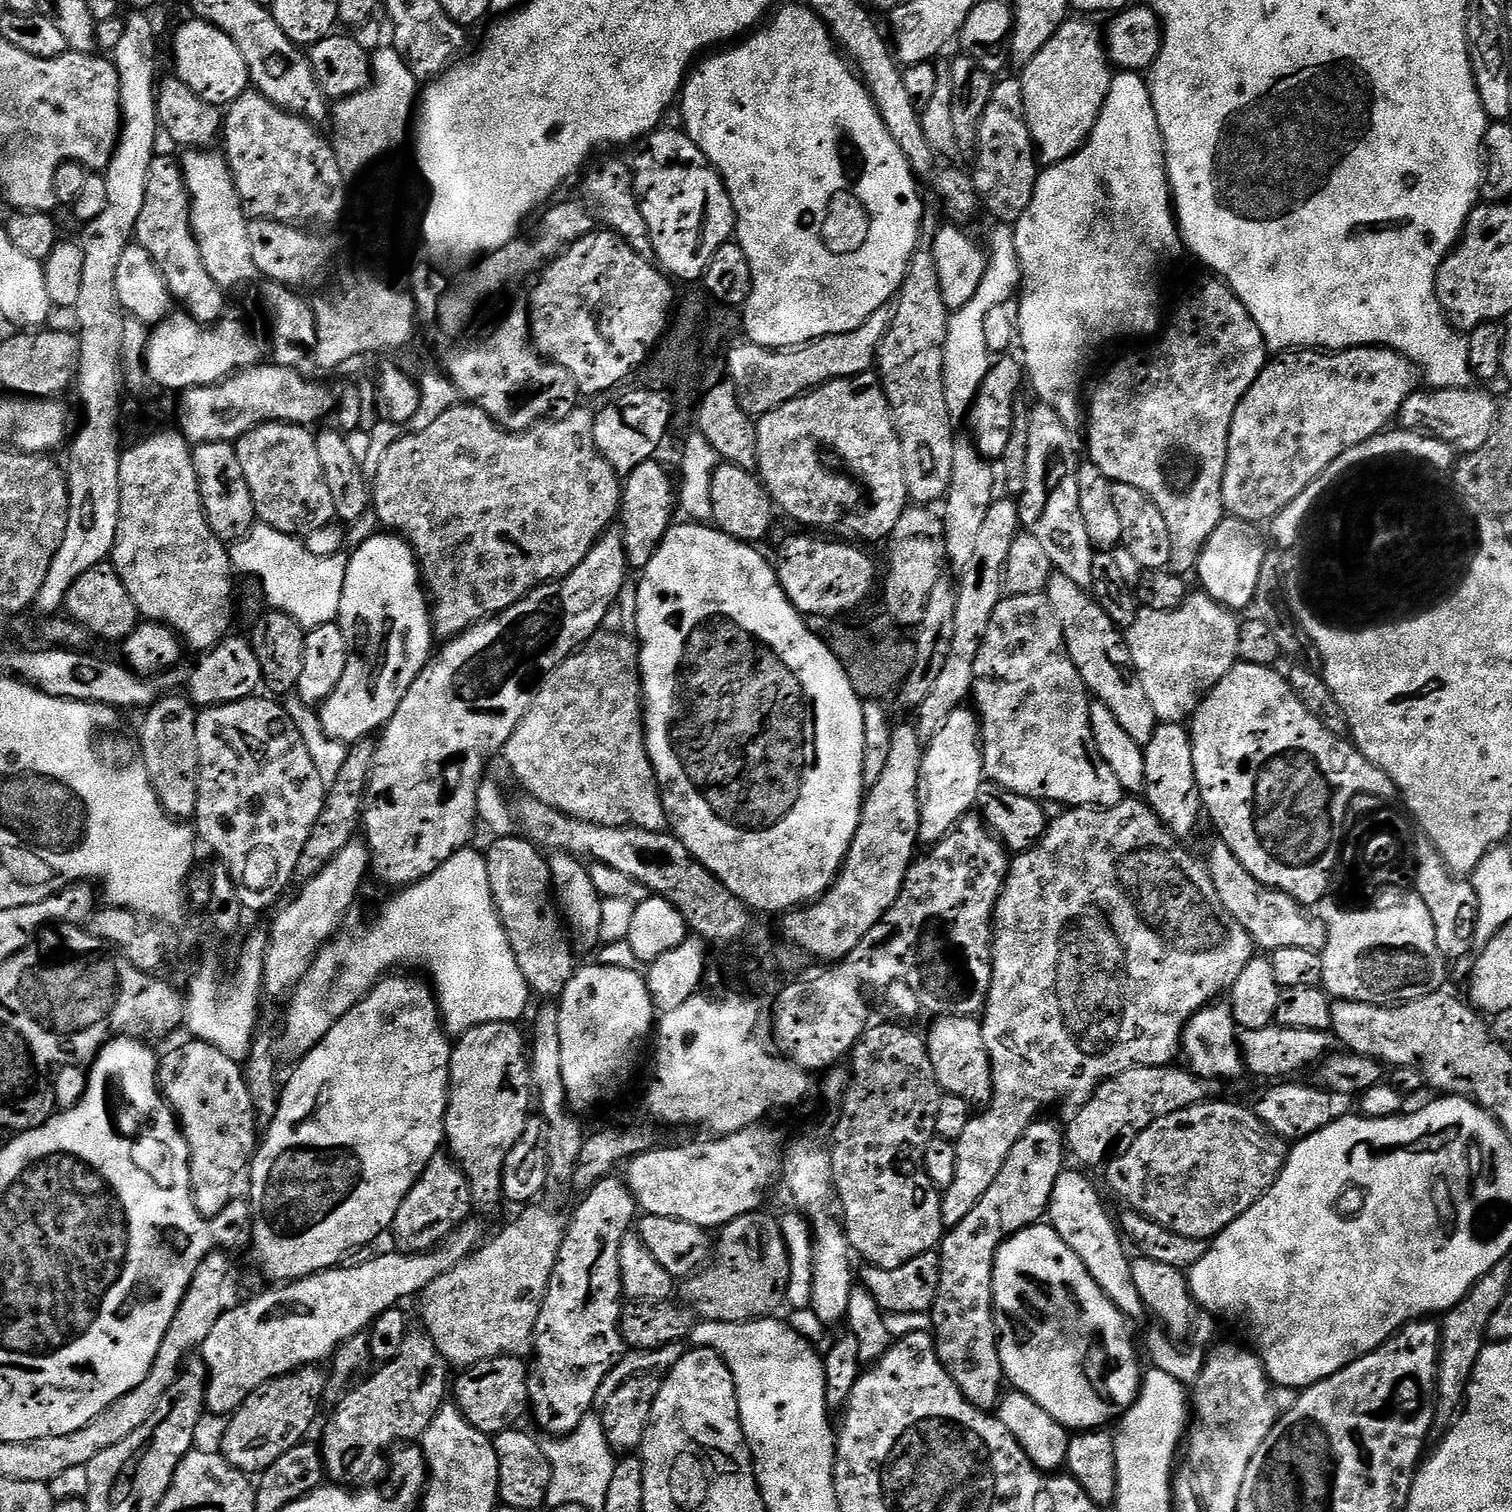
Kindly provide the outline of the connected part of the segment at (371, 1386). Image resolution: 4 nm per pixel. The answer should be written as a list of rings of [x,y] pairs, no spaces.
[[[409,1331],[398,1358],[377,1367],[380,1369],[369,1380],[361,1379],[335,1405],[336,1413],[329,1418],[322,1439],[324,1467],[329,1481],[340,1486],[368,1486],[379,1481],[386,1472],[386,1454],[405,1442],[419,1441],[438,1414],[441,1404],[445,1403],[447,1396],[444,1395],[450,1392],[450,1365],[442,1358],[438,1346],[434,1346],[428,1331],[419,1331]]]

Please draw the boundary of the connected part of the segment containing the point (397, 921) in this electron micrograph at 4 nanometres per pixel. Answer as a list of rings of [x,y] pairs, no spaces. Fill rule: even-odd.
[[[472,846],[462,849],[442,866],[438,866],[434,874],[392,894],[365,932],[356,932],[353,936],[337,935],[321,948],[316,961],[292,989],[287,1001],[284,1040],[293,1052],[293,1057],[305,1056],[315,1044],[320,1044],[334,1022],[341,1020],[379,980],[399,969],[396,968],[399,964],[405,964],[408,970],[425,968],[432,972],[430,984],[440,1006],[440,1019],[444,1021],[444,1030],[449,1037],[459,1038],[474,1026],[490,1022],[507,1024],[519,1021],[519,1016],[528,1008],[530,989],[526,978],[522,978],[522,970],[518,970],[514,950],[510,950],[506,930],[496,913],[494,898],[490,894],[490,878],[486,878],[484,852],[475,852],[474,849]]]

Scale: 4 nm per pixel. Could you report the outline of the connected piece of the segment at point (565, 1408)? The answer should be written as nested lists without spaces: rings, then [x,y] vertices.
[[[610,1175],[583,1193],[584,1201],[577,1206],[576,1217],[567,1221],[554,1274],[548,1283],[542,1310],[538,1314],[534,1345],[536,1361],[531,1361],[528,1373],[528,1403],[530,1416],[533,1416],[552,1438],[568,1436],[578,1430],[584,1417],[593,1411],[592,1403],[595,1402],[612,1364],[618,1363],[624,1352],[626,1353],[624,1335],[620,1332],[622,1293],[618,1250],[624,1235],[633,1231],[638,1205],[627,1183],[623,1179],[616,1179],[615,1175]]]

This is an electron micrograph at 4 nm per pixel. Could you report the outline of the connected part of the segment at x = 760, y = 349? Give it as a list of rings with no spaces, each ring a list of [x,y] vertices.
[[[891,307],[879,308],[866,318],[860,328],[846,334],[823,336],[793,348],[767,348],[751,342],[733,343],[726,352],[726,376],[736,391],[738,406],[751,418],[759,418],[794,398],[805,396],[814,388],[821,388],[835,380],[845,380],[848,376],[872,372],[880,344],[892,324],[892,314]]]

